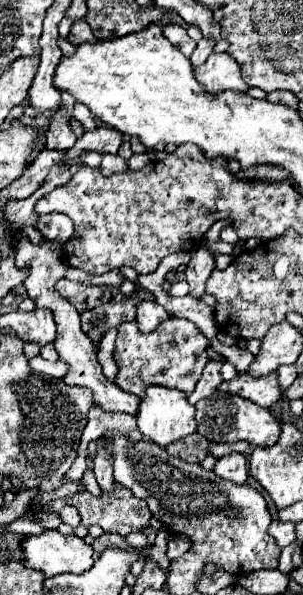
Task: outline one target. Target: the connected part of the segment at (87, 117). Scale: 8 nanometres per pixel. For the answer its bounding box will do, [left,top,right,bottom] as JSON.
[74,103,96,131]

